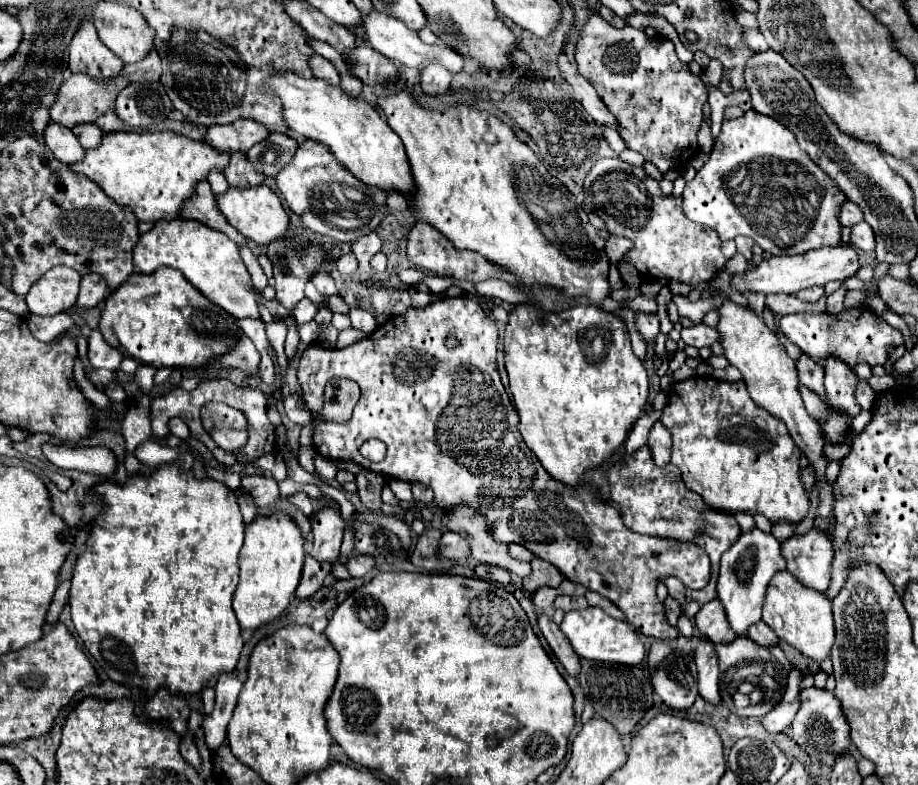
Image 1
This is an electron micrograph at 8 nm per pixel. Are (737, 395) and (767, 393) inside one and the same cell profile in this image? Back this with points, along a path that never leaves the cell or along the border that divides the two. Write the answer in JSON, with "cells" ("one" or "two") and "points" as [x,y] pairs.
{"cells":"two","points":[[742,380],[745,381],[751,399],[759,407],[785,422],[788,432],[791,434],[793,441],[799,446],[801,452]]}

